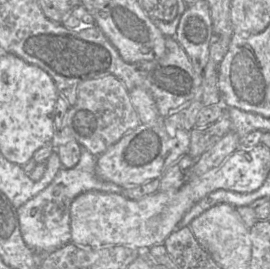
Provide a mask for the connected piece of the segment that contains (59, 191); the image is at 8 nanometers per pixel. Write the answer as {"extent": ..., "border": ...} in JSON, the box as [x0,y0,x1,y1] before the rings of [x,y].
{"extent":[16,147,122,253],"border":[[[81,147],[79,161],[73,168],[61,167],[45,189],[16,209],[23,241],[34,252],[51,253],[71,242],[70,206],[80,194],[89,191],[121,194],[122,187],[97,177],[97,157]]]}

